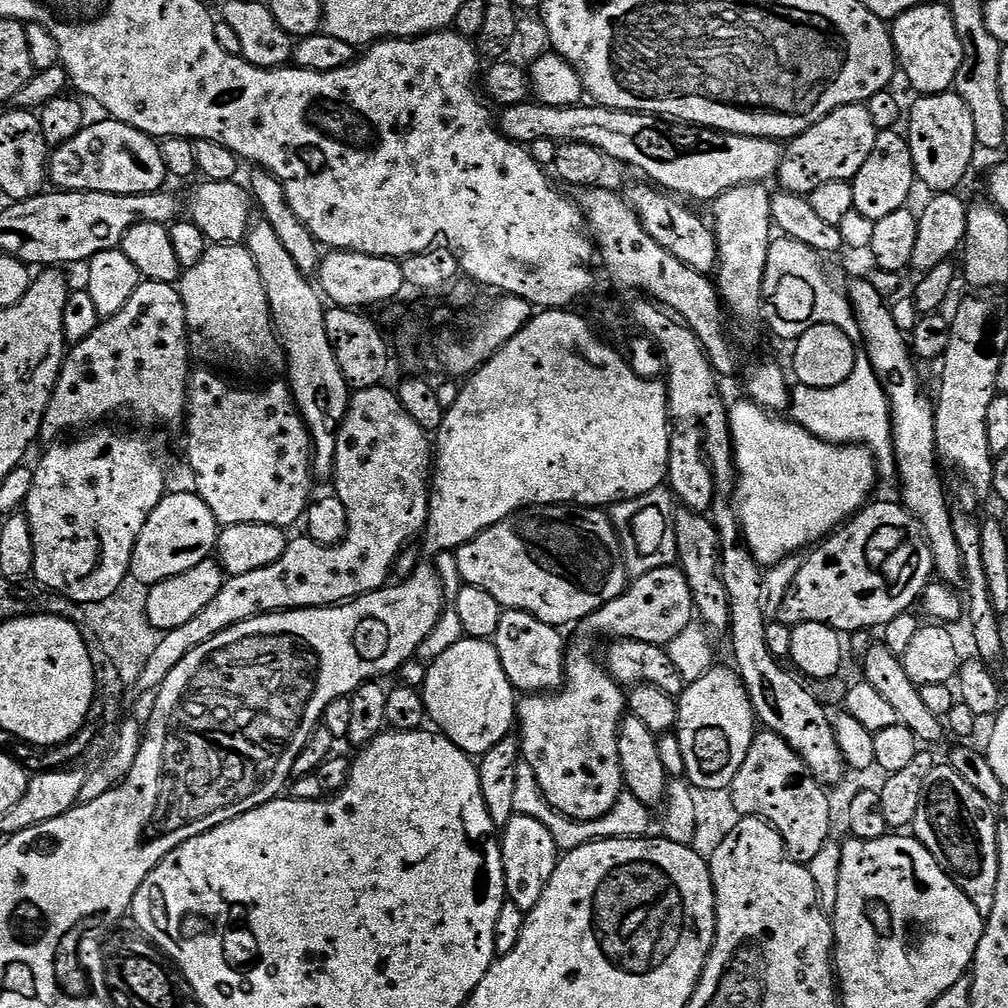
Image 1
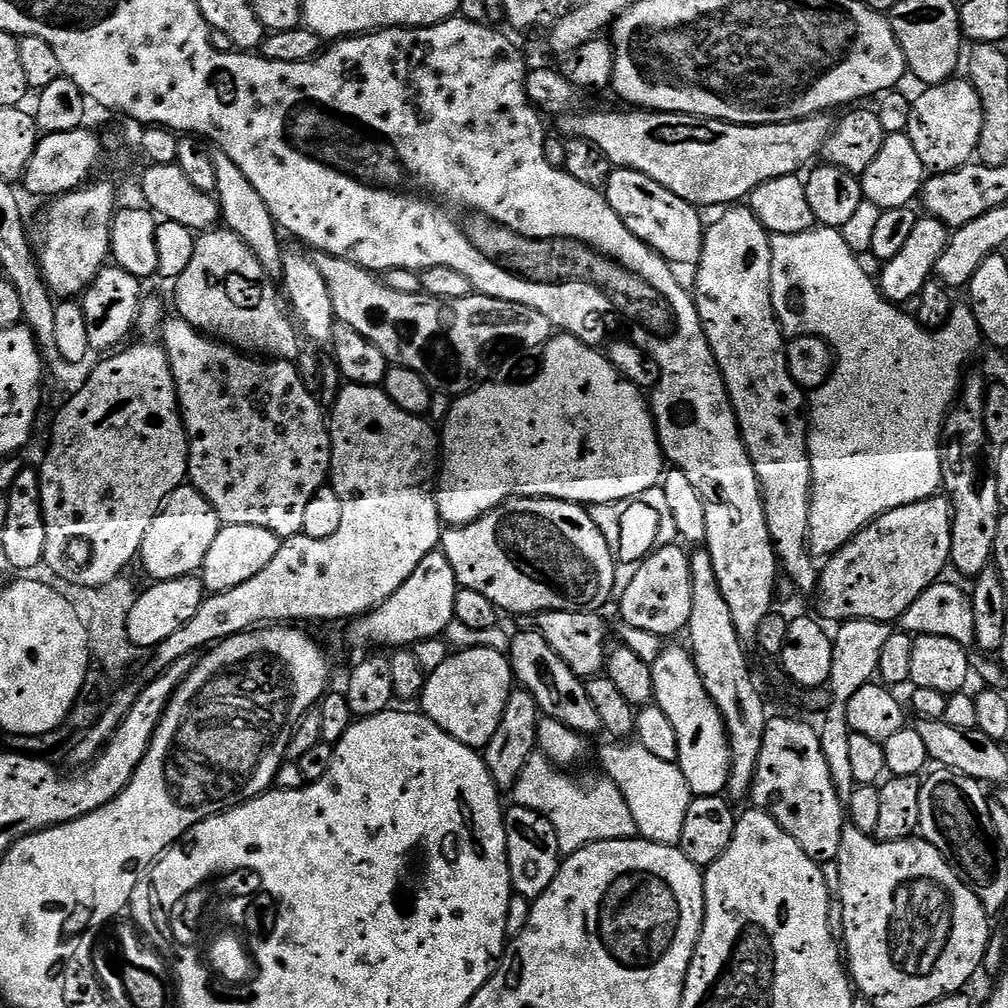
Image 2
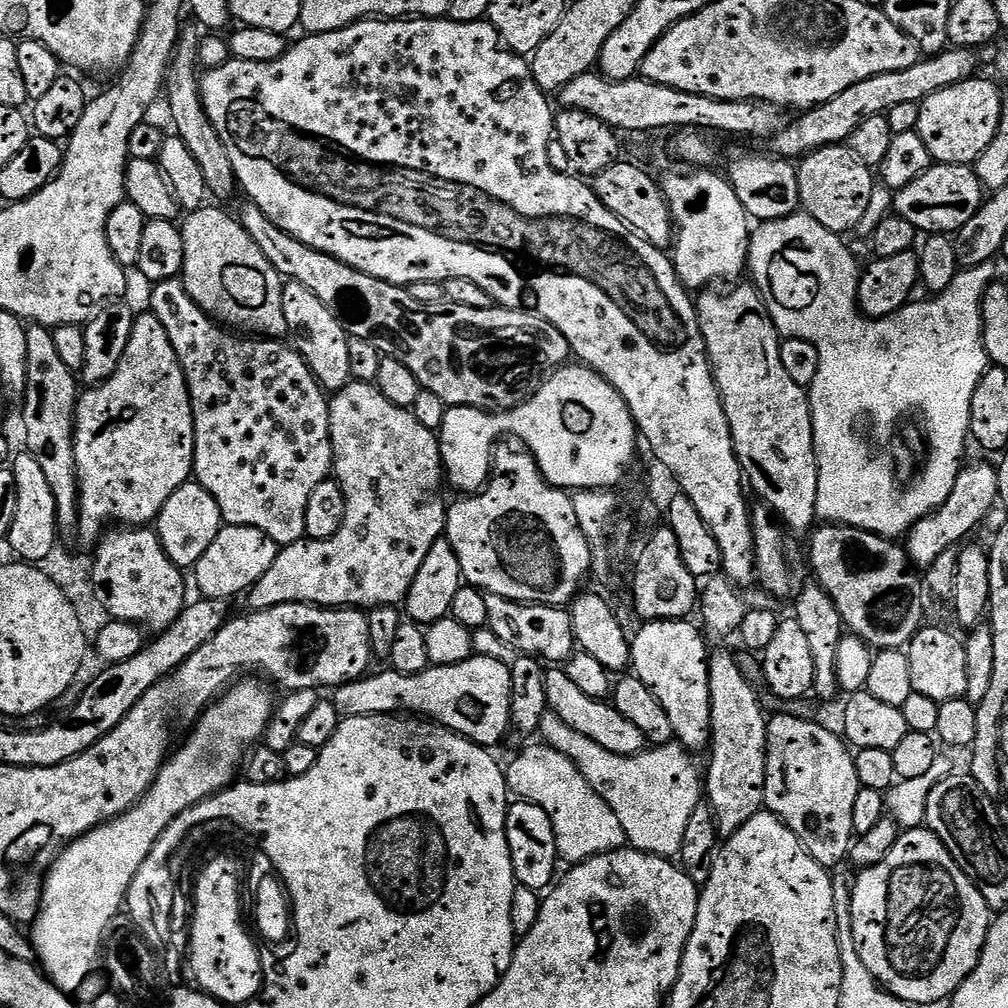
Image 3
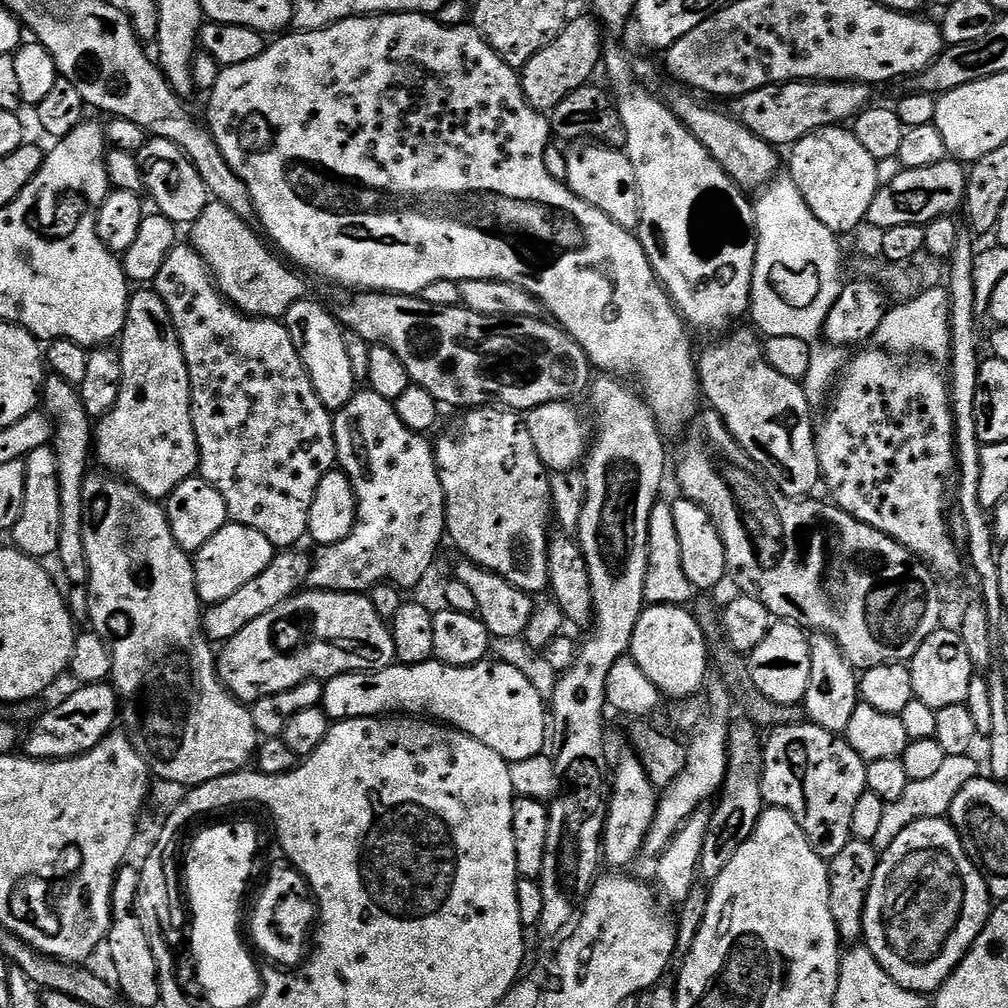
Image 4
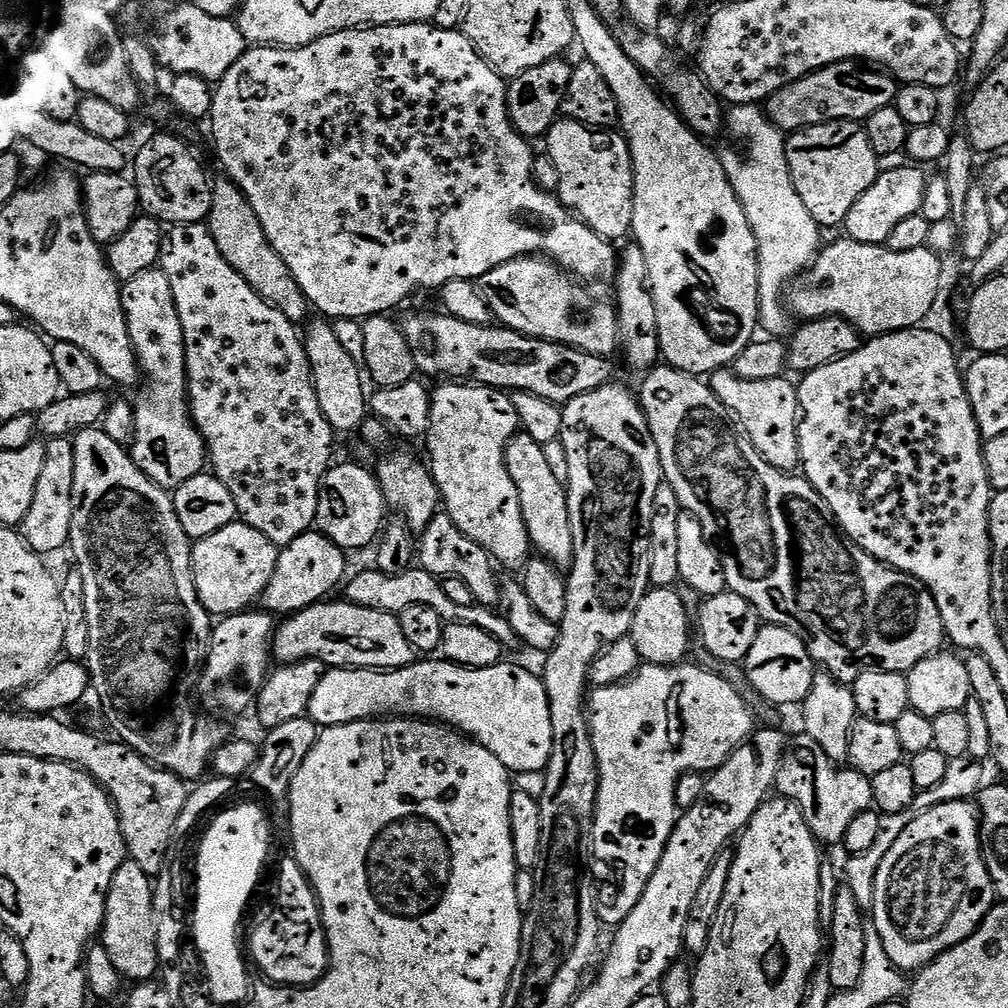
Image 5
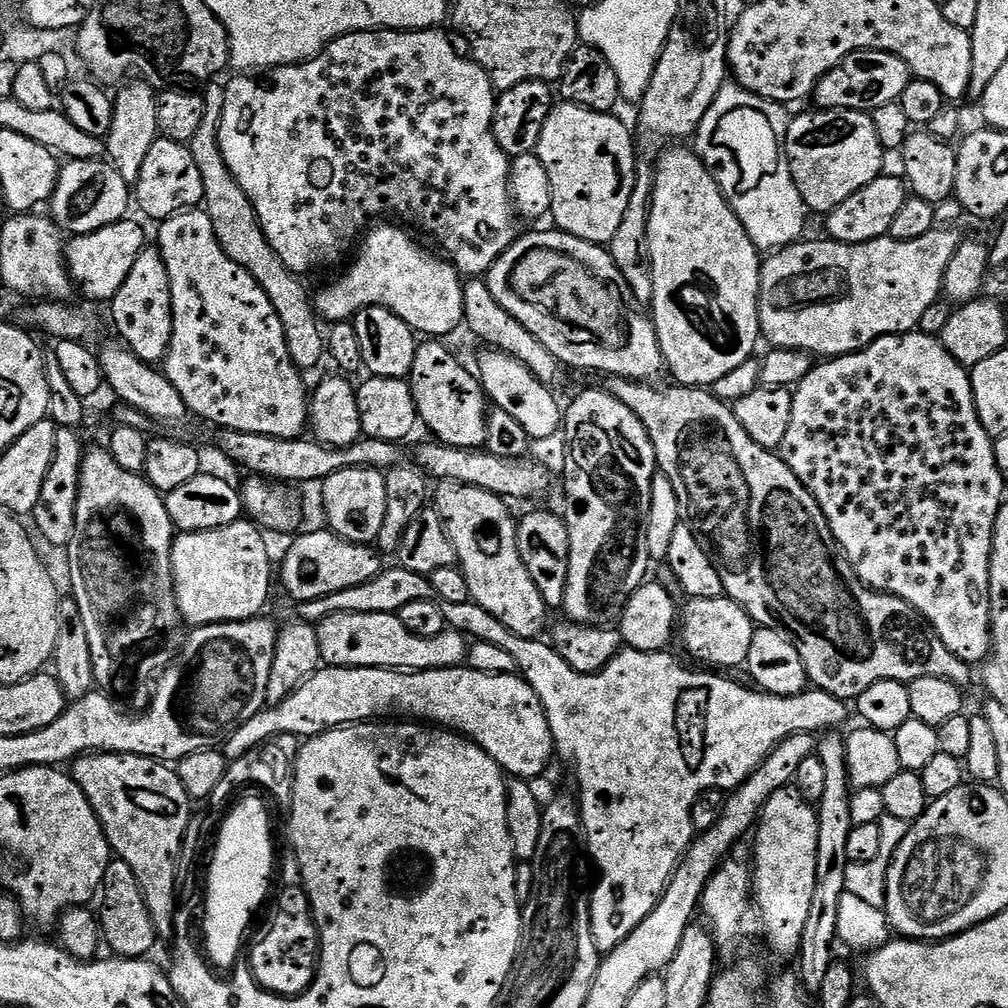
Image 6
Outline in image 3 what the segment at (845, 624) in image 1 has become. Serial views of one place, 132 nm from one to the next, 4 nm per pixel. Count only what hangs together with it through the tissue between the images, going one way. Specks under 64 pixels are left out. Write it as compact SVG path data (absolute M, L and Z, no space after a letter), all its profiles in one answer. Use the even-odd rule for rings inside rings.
M965 463L950 498L937 512L922 518L906 537L906 551L913 565L928 568L947 548L955 549L963 536L968 536L988 516L988 511L998 504L1000 495L1000 473L988 464Z

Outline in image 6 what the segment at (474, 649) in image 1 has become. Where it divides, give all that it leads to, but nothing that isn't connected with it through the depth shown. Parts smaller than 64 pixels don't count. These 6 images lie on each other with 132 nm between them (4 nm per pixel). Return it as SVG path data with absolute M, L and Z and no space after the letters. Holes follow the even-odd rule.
M461 666L458 668L428 668L424 672L393 670L391 668L333 668L321 667L286 702L265 707L250 718L226 742L226 752L232 760L242 758L252 748L274 738L278 734L294 734L301 738L320 736L330 728L343 728L350 724L363 724L377 718L411 718L427 722L445 730L467 736L509 777L533 780L549 771L548 763L554 760L554 745L550 722L544 713L538 694L519 675L491 676L478 670Z

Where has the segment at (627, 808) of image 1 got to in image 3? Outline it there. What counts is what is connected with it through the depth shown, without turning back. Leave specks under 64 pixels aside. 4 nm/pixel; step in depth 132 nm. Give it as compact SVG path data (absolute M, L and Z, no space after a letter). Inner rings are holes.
M536 742L533 748L520 752L506 764L509 793L516 800L525 800L534 806L542 806L550 814L554 826L558 852L561 857L573 856L573 861L587 860L601 852L616 852L628 844L626 830L614 814L614 810L590 786L580 773L579 766L570 757ZM588 836L588 844L584 839Z

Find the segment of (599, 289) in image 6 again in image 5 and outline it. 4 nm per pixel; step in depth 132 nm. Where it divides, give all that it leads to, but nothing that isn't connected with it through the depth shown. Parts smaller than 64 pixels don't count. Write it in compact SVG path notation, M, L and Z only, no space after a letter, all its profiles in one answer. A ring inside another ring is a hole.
M520 256L516 260L506 262L502 266L492 268L482 274L478 287L486 306L493 317L503 327L513 328L523 336L532 336L536 340L548 340L552 344L565 344L580 352L589 352L595 356L611 357L620 344L620 317L618 309L611 299L595 296L575 284L571 275L565 274L557 265L539 256Z

